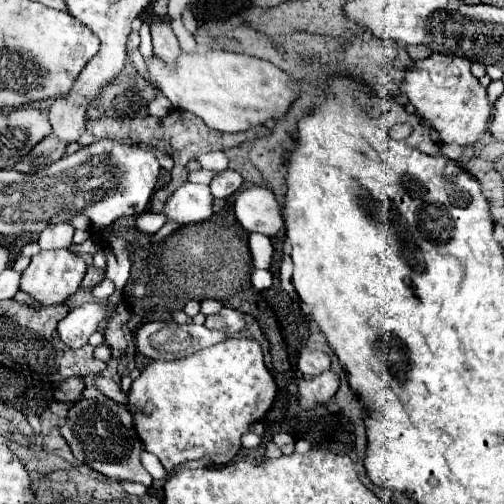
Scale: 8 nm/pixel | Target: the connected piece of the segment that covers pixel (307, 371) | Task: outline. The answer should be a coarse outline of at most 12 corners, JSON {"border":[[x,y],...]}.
{"border":[[304,347],[298,371],[320,375],[330,369],[330,357],[322,351]]}

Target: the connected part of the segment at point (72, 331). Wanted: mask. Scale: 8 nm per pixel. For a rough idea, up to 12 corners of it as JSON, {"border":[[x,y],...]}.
{"border":[[84,303],[58,323],[68,347],[80,349],[112,307]]}

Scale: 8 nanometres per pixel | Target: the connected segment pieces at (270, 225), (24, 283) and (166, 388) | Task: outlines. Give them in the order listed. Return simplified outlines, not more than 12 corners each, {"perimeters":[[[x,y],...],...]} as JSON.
{"perimeters":[[[266,185],[240,191],[234,213],[248,233],[274,237],[280,205]],[[70,249],[40,251],[20,291],[38,307],[64,303],[86,273]],[[260,345],[152,361],[128,407],[168,473],[230,463],[272,407]]]}

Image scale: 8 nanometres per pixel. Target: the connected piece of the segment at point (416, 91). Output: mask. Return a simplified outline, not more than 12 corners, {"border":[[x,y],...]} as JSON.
{"border":[[412,61],[400,91],[440,143],[470,145],[492,105],[470,61]]}

